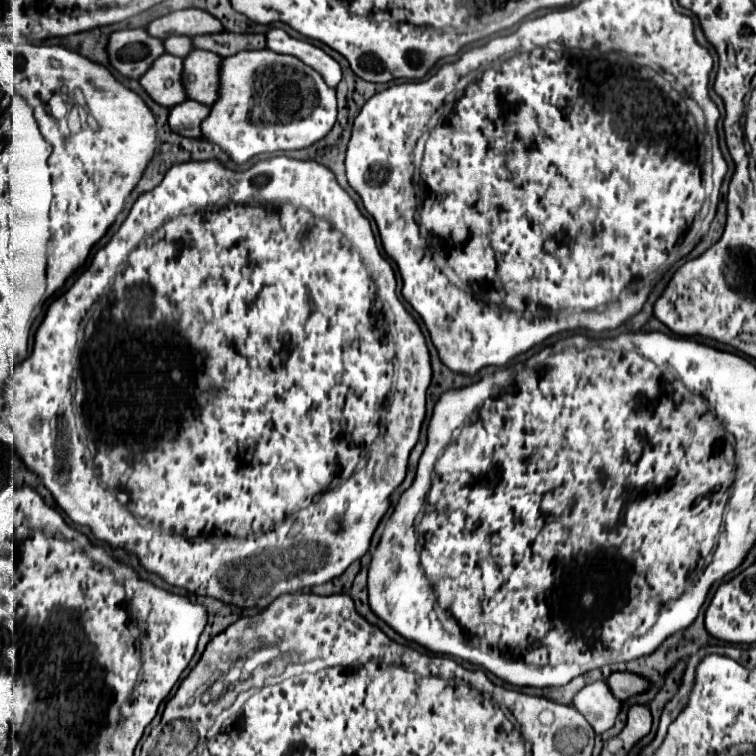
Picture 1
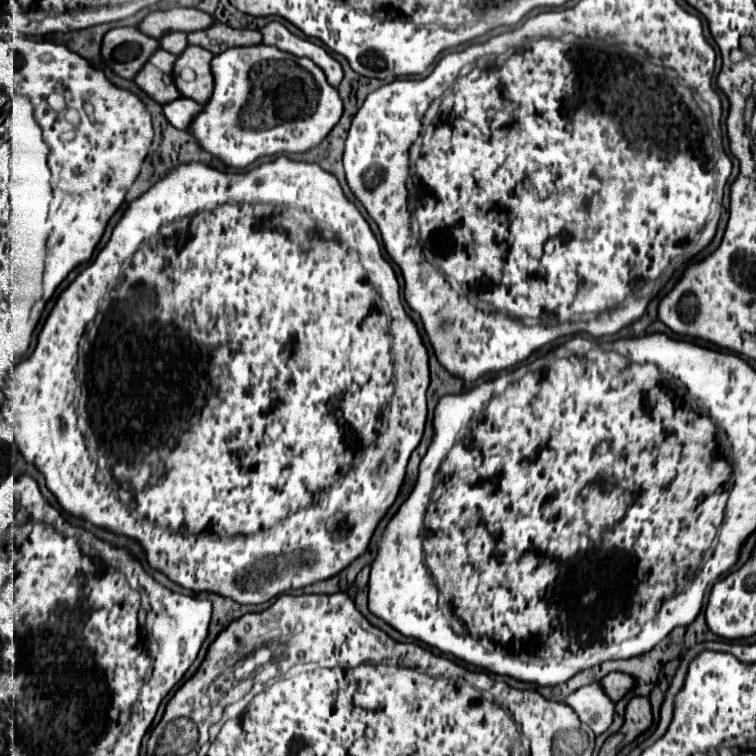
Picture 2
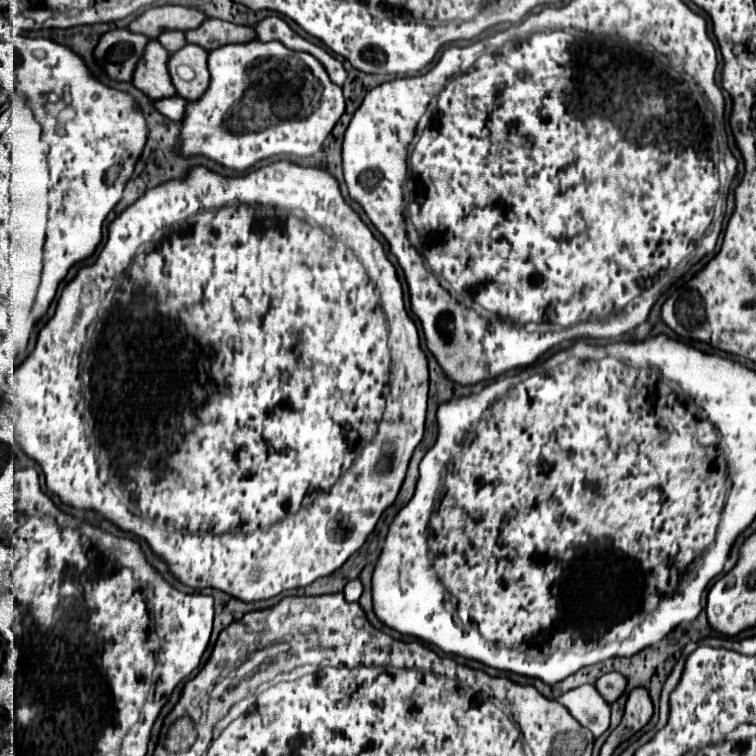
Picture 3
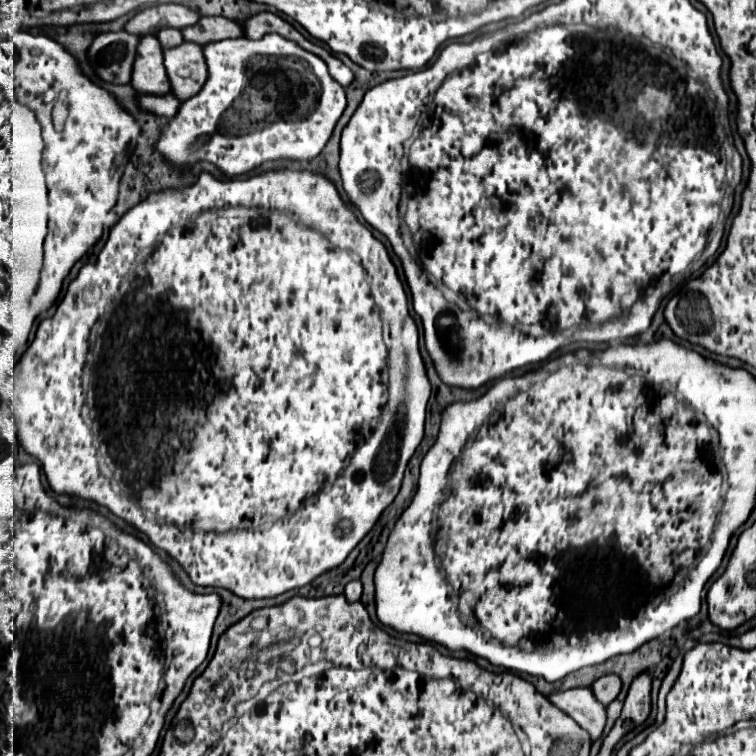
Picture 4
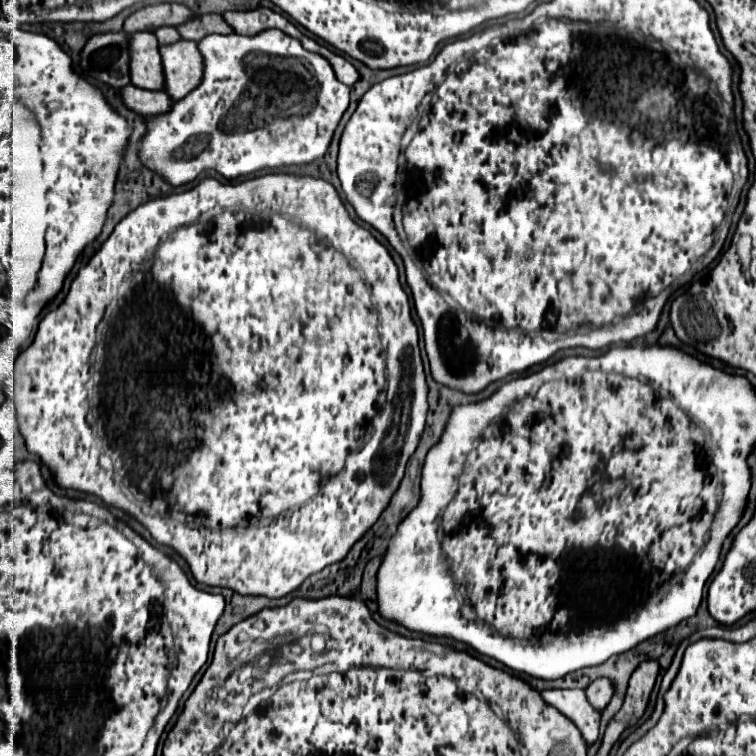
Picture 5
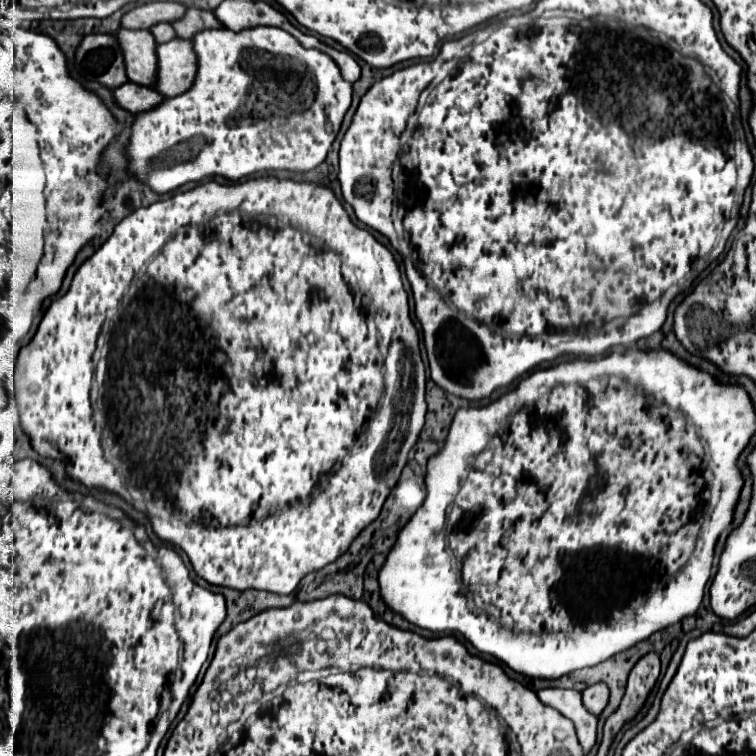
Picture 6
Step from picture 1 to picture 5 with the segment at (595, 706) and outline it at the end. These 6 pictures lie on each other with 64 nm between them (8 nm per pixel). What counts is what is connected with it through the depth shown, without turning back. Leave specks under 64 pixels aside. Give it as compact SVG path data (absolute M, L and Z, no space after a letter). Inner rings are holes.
M544 690L542 698L546 704L558 708L578 726L586 746L592 746L596 742L600 712L588 704L584 690Z

